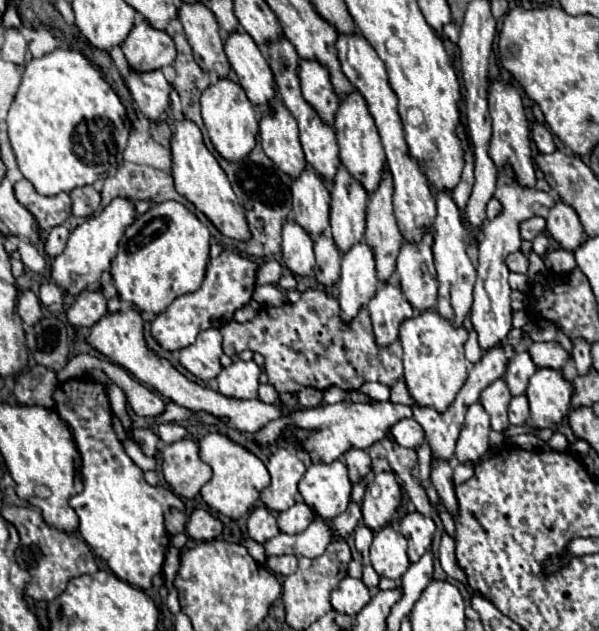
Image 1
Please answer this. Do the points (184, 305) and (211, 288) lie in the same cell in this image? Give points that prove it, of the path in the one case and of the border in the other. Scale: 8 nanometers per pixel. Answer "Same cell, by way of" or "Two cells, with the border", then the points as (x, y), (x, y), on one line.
Same cell, by way of (198, 297)

